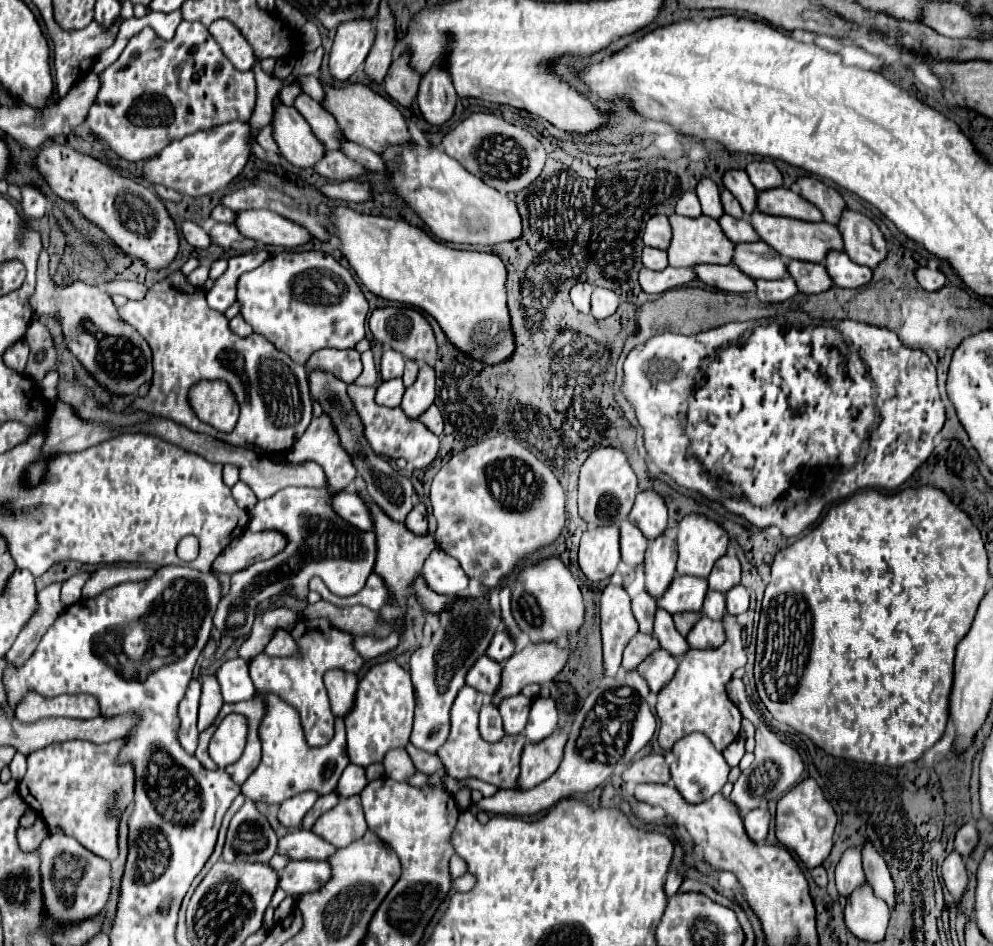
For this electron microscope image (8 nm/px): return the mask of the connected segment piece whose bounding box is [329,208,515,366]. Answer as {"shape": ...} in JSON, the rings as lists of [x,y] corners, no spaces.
{"shape":[[[333,208],[333,218],[329,224],[337,228],[343,246],[341,252],[367,290],[385,300],[411,304],[431,314],[455,348],[461,348],[461,352],[471,354],[473,360],[479,360],[485,366],[511,360],[511,352],[515,352],[515,338],[511,332],[511,316],[507,308],[507,270],[497,254],[451,248],[445,242],[431,238],[423,228],[411,226],[403,220],[365,216],[349,208]]]}

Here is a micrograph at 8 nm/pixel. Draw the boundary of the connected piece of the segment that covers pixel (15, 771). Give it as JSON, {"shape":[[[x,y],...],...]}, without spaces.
{"shape":[[[16,752],[16,754],[14,755],[9,765],[12,778],[18,782],[23,778],[23,776],[26,773],[26,770],[27,770],[26,759],[27,758],[25,755],[19,752]]]}

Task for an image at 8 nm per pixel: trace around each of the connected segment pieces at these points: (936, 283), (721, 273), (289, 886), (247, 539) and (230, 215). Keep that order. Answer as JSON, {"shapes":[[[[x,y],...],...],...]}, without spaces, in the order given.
{"shapes":[[[[928,266],[915,270],[915,278],[917,282],[919,282],[925,290],[929,290],[929,292],[941,290],[941,288],[947,284],[947,280],[945,280],[942,271],[939,269],[932,269]]],[[[701,264],[695,266],[697,278],[713,288],[719,288],[723,292],[733,294],[745,294],[755,292],[755,280],[741,272],[737,266],[715,266],[715,264]]],[[[291,860],[287,868],[279,874],[279,886],[287,894],[297,898],[305,892],[319,890],[329,878],[331,878],[331,868],[327,862]]],[[[245,530],[241,536],[233,538],[231,544],[217,556],[217,560],[213,562],[213,570],[215,572],[225,572],[225,574],[233,574],[239,572],[255,562],[267,560],[271,556],[275,556],[277,552],[283,550],[285,544],[285,536],[279,532],[251,532]]],[[[217,206],[213,212],[211,212],[211,218],[215,218],[217,222],[235,222],[237,220],[237,214],[231,210],[231,208],[225,208],[225,206]]]]}

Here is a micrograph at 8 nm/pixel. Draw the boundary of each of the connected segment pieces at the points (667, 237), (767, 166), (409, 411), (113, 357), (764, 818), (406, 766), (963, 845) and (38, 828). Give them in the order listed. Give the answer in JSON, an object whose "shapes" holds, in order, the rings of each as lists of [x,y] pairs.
{"shapes":[[[[653,216],[643,232],[645,246],[667,250],[671,244],[671,224],[667,216]]],[[[751,162],[747,166],[747,176],[759,192],[769,188],[779,188],[783,184],[783,176],[773,162]]],[[[427,364],[421,366],[417,382],[409,386],[403,394],[399,408],[403,408],[407,418],[419,418],[435,400],[435,370]]],[[[41,250],[37,262],[37,290],[29,300],[37,316],[53,316],[61,324],[67,350],[75,354],[79,364],[101,384],[111,396],[127,396],[153,376],[151,348],[145,338],[121,320],[113,300],[99,288],[85,282],[57,286],[49,276],[49,254]]],[[[755,808],[745,816],[745,830],[749,834],[749,838],[757,844],[765,842],[767,830],[769,830],[769,822],[771,822],[771,812],[769,808]]],[[[395,748],[395,752],[387,752],[385,772],[389,778],[399,780],[399,782],[405,782],[415,772],[415,766],[413,766],[409,754],[405,752],[405,748]]],[[[969,822],[969,824],[961,826],[961,828],[957,830],[957,834],[955,834],[955,850],[957,850],[963,858],[967,858],[967,856],[971,854],[971,850],[975,848],[975,844],[977,844],[977,830],[975,830],[975,826]]],[[[39,820],[39,824],[35,824],[33,828],[19,828],[17,838],[19,838],[19,848],[23,848],[25,852],[37,850],[41,840],[47,836],[47,826]]]]}

